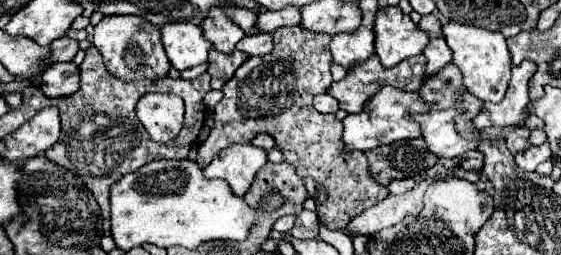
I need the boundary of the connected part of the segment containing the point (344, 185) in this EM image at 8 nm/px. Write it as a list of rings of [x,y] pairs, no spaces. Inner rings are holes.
[[[281,27],[273,31],[273,51],[261,57],[249,57],[223,87],[223,99],[215,105],[213,127],[201,143],[197,163],[207,167],[215,155],[233,143],[249,143],[257,133],[275,137],[277,149],[283,151],[299,177],[313,177],[321,183],[329,197],[323,205],[317,203],[319,219],[329,229],[343,229],[351,217],[377,205],[389,195],[385,185],[377,185],[369,173],[367,159],[353,157],[343,151],[341,121],[335,115],[313,109],[313,97],[325,93],[333,83],[329,67],[329,35],[313,33],[297,27]],[[287,67],[287,69],[285,69]]]

